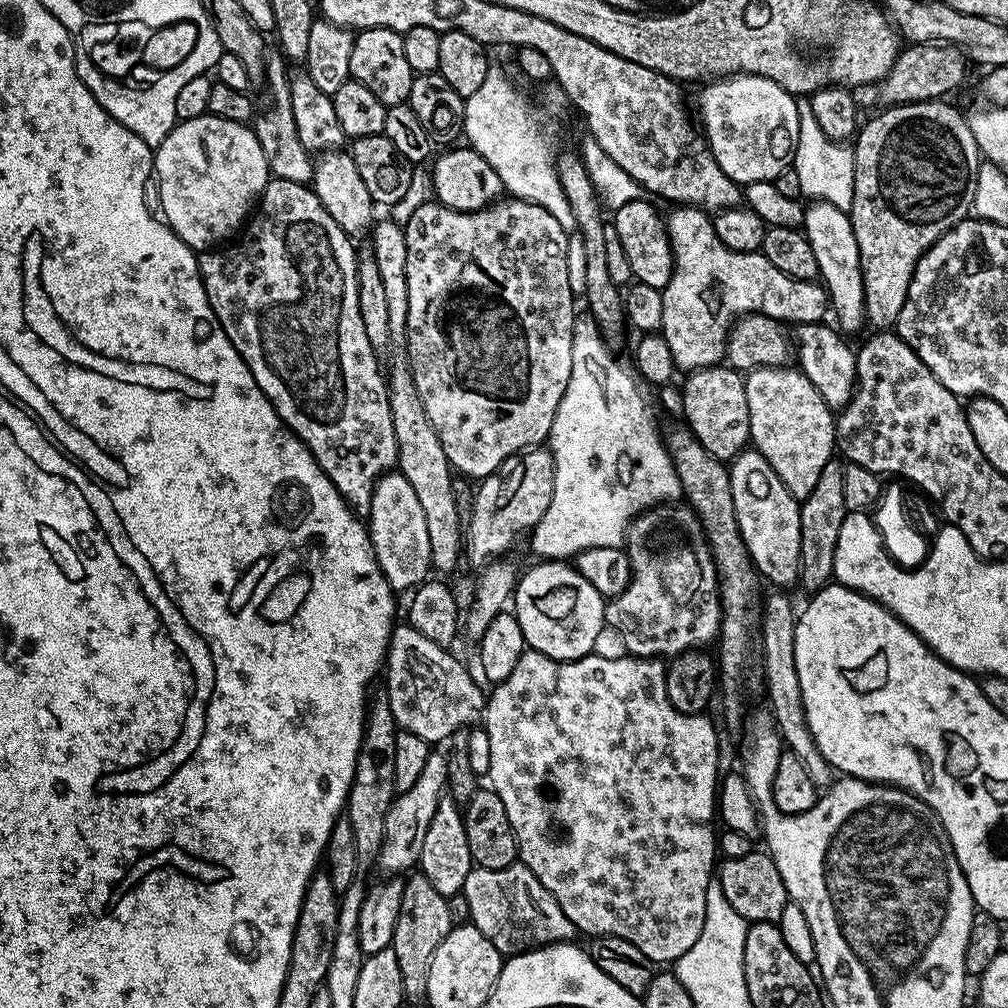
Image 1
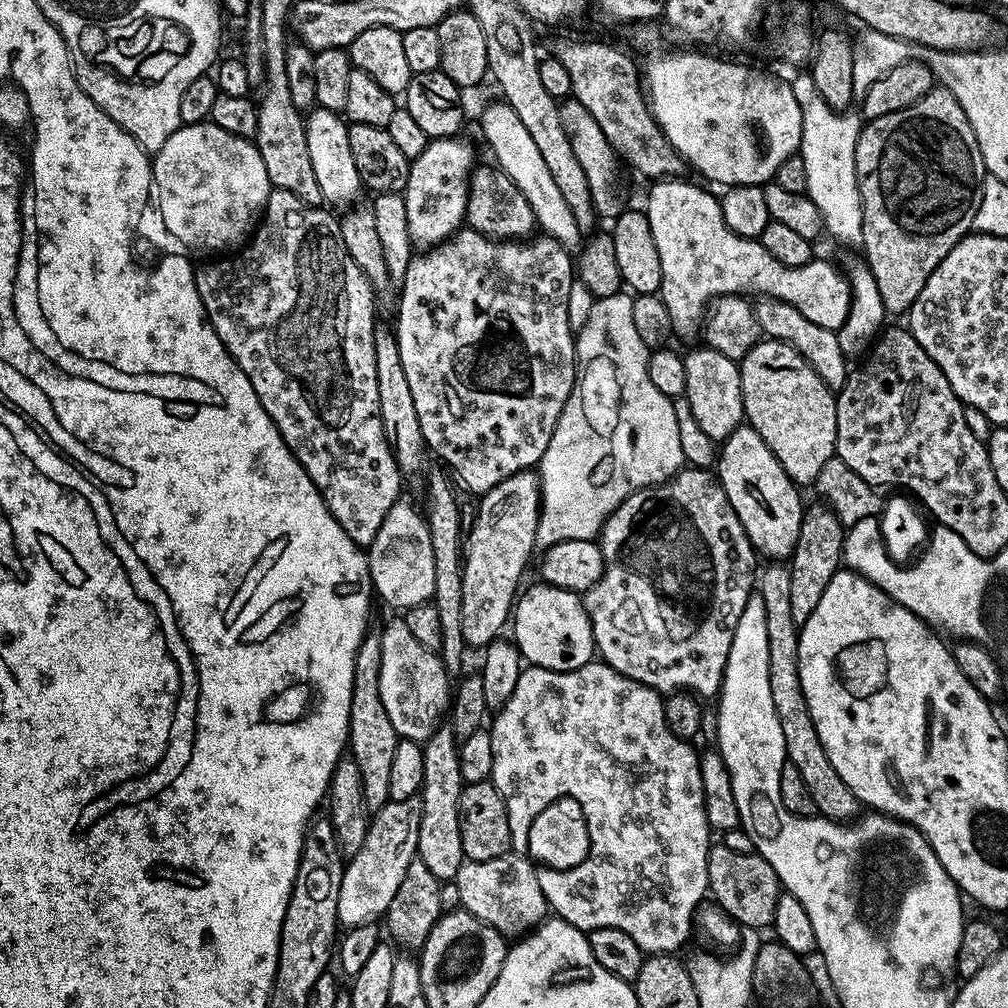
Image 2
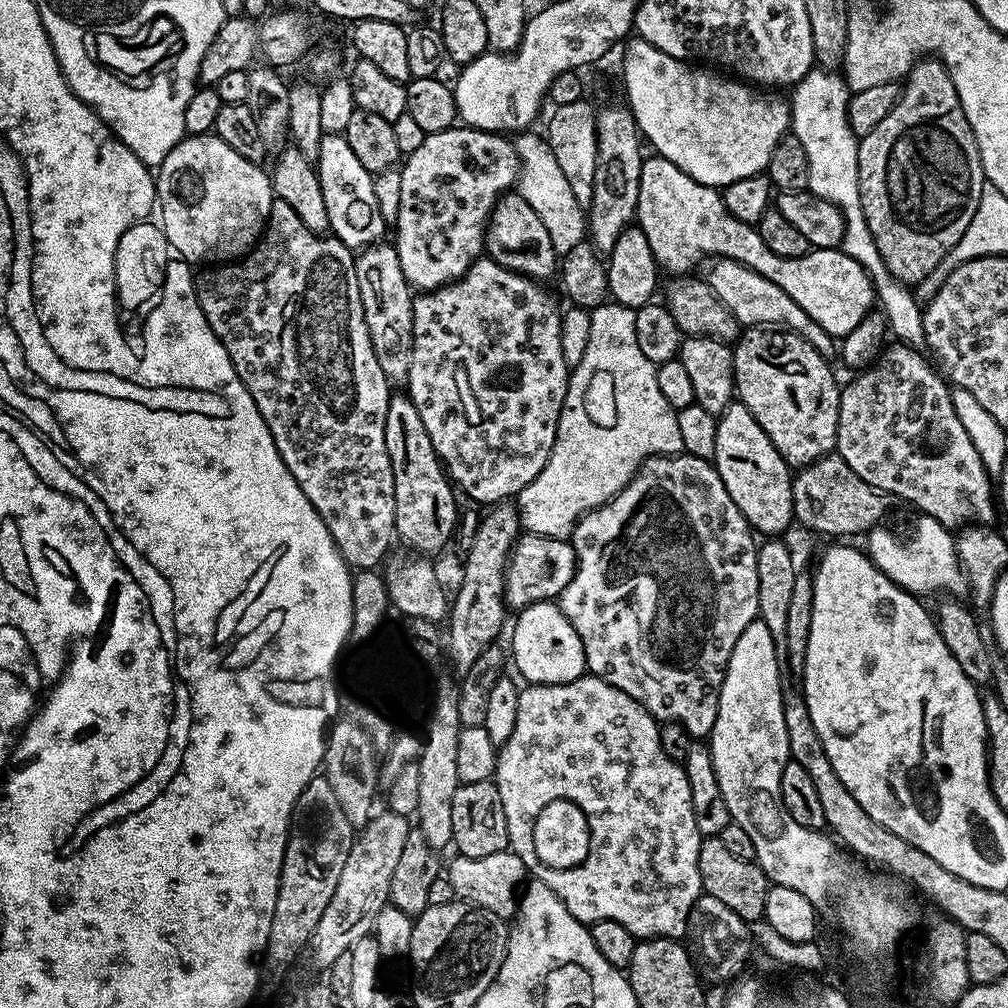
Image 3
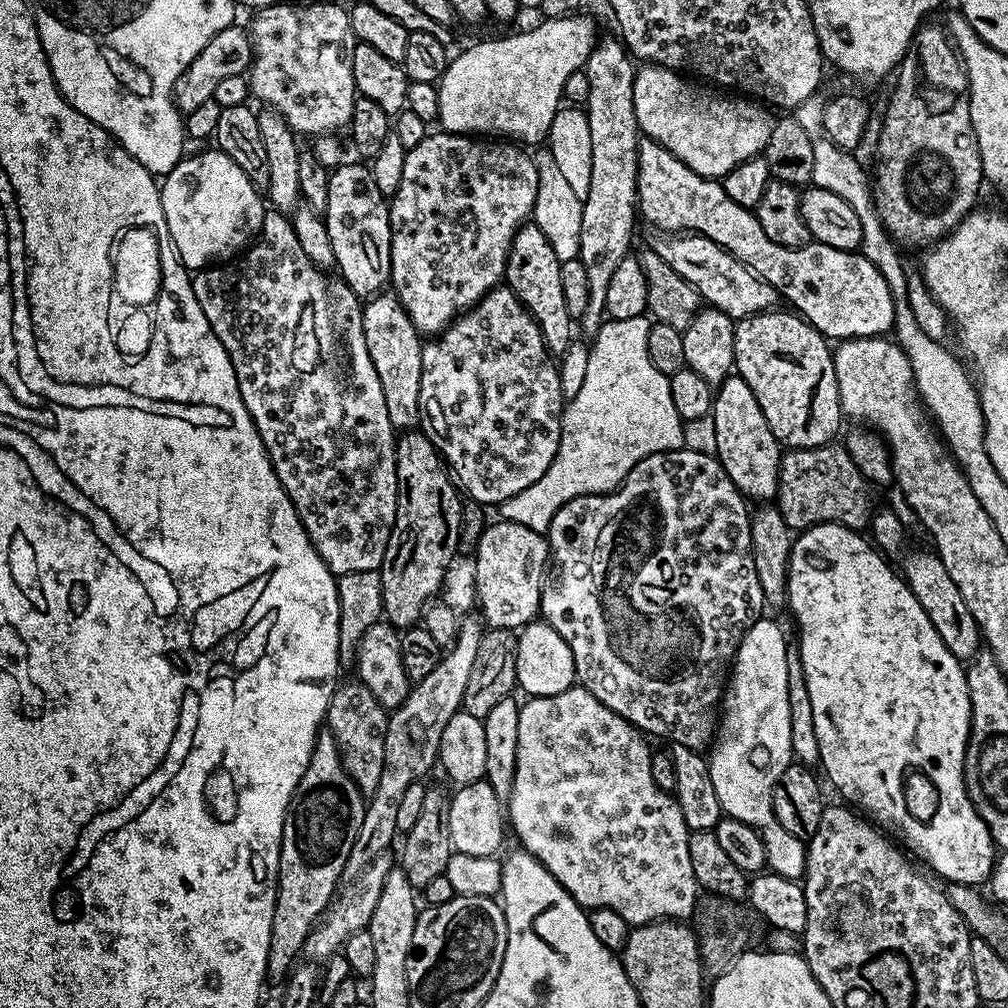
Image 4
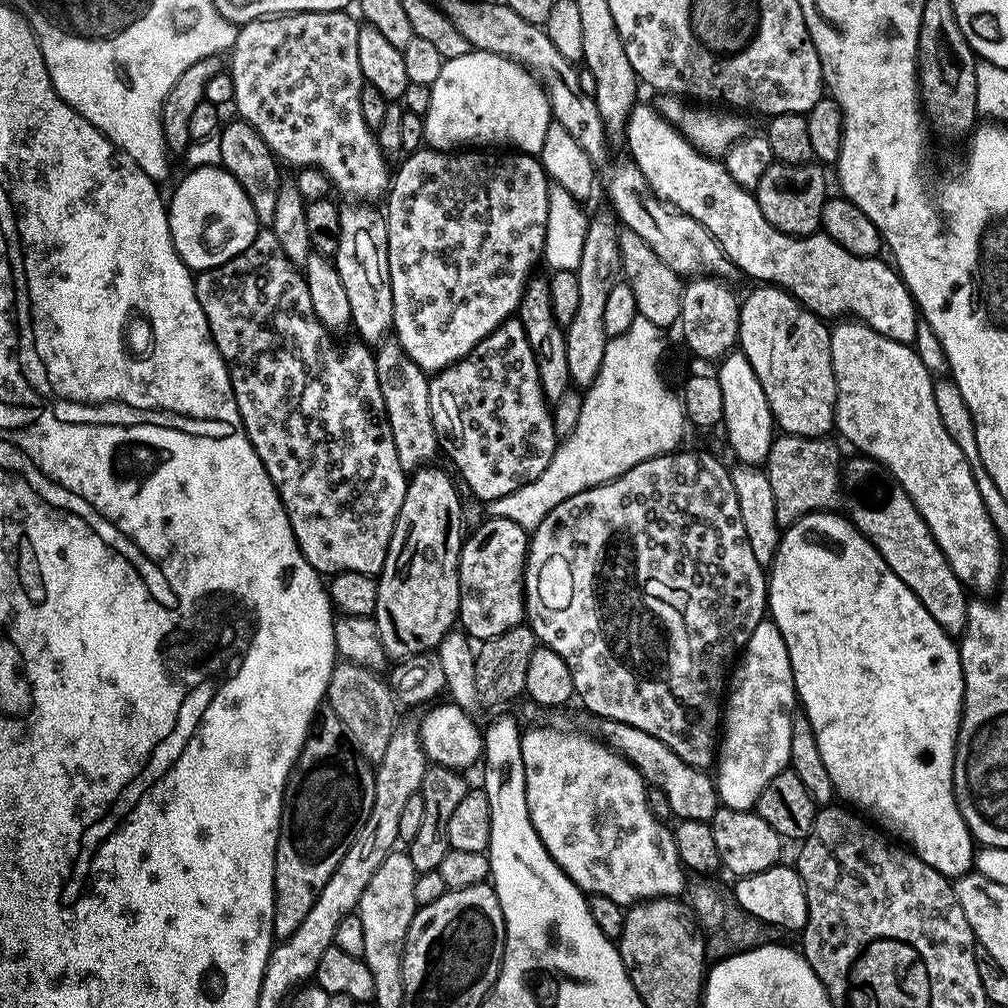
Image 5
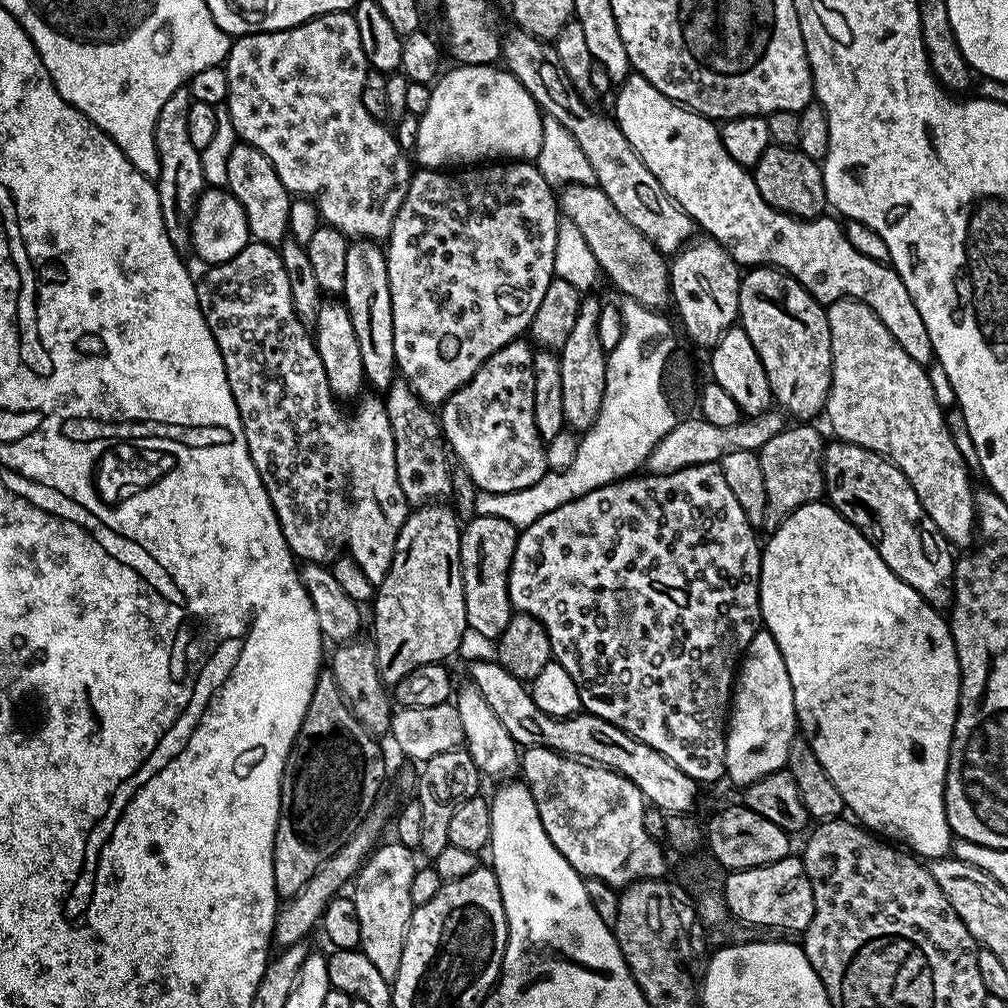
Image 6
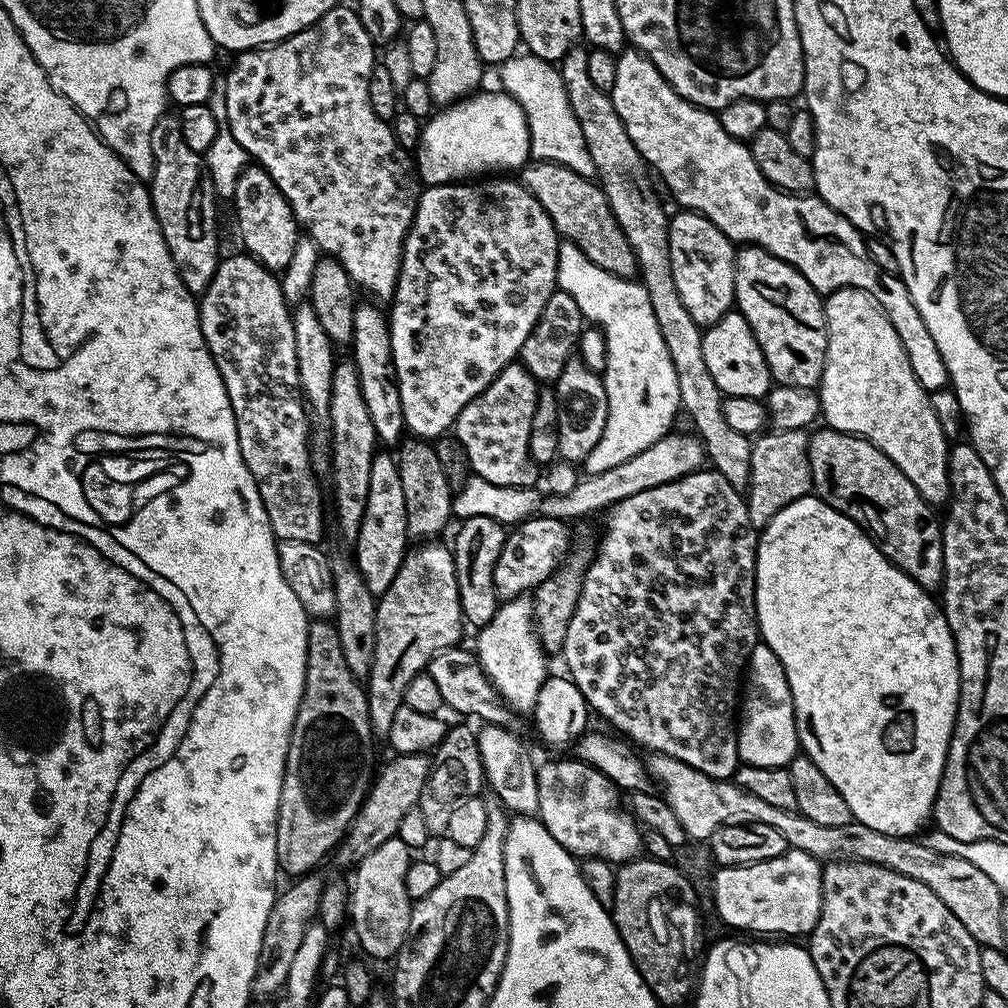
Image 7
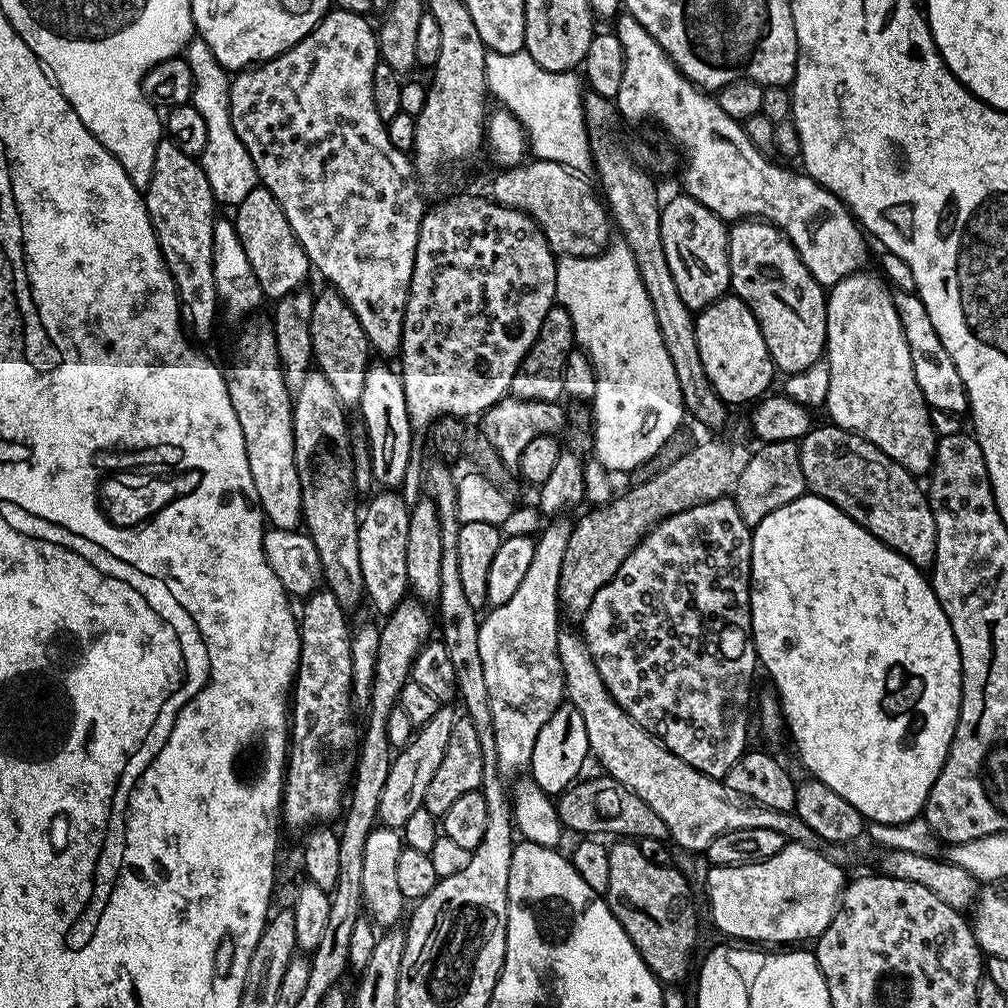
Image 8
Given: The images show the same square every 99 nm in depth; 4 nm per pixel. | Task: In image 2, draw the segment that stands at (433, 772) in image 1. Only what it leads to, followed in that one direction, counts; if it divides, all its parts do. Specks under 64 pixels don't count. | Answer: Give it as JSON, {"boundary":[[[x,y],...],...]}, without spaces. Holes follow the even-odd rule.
{"boundary":[[[419,795],[402,800],[389,800],[379,811],[373,813],[361,849],[345,863],[338,896],[337,923],[341,927],[348,930],[357,928],[363,924],[373,923],[378,920],[378,916],[383,917],[387,913],[407,867],[417,857],[420,826]]]}

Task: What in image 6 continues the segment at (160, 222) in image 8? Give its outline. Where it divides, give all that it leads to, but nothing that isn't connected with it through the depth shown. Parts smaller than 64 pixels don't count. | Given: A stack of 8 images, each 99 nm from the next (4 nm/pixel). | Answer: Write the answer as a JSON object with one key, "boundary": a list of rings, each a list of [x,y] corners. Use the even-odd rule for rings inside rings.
{"boundary":[[[187,87],[174,90],[174,94],[166,98],[162,110],[158,110],[158,122],[154,130],[156,149],[160,159],[160,174],[155,181],[156,193],[160,195],[162,218],[168,237],[178,250],[189,247],[196,201],[200,199],[200,193],[206,188],[200,161],[201,149],[196,148],[194,142],[190,142],[190,133],[186,127],[186,118],[190,114],[192,101],[191,91]]]}

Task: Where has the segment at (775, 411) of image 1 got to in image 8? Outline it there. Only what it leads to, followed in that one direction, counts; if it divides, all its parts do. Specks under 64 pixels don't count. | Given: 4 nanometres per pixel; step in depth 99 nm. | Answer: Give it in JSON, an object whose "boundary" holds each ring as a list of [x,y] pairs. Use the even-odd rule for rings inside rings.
{"boundary":[[[745,218],[733,223],[728,228],[728,265],[732,275],[731,291],[739,300],[746,302],[746,306],[750,306],[762,330],[762,338],[766,342],[766,350],[773,365],[779,371],[781,368],[781,373],[791,374],[816,364],[825,355],[828,343],[826,288],[818,283],[810,270],[806,270],[798,250],[788,241],[787,236],[775,224],[759,218]]]}

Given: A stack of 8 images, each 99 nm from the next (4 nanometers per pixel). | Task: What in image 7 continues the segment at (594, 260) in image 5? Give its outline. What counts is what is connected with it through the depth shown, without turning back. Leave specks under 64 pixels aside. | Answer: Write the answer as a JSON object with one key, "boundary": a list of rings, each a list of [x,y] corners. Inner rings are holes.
{"boundary":[[[573,358],[566,362],[562,374],[555,380],[554,391],[558,402],[559,459],[579,465],[588,457],[590,450],[598,446],[598,438],[602,438],[602,430],[606,430],[608,399],[603,375],[590,370],[590,366],[580,359]]]}

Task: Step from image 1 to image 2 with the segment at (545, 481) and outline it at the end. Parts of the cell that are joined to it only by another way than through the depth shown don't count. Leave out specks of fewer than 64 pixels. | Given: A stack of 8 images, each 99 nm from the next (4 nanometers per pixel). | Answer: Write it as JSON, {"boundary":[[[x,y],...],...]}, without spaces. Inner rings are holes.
{"boundary":[[[535,471],[519,472],[494,486],[479,497],[480,509],[472,529],[466,532],[466,551],[462,556],[462,638],[469,649],[483,650],[505,631],[514,612],[514,601],[521,591],[524,567],[537,547],[536,531],[540,517],[540,478]]]}

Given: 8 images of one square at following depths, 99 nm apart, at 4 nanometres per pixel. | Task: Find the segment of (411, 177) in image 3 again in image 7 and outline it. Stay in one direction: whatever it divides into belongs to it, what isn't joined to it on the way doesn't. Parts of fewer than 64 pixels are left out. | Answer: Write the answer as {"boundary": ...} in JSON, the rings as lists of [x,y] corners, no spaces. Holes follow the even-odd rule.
{"boundary":[[[484,178],[479,182],[430,184],[421,191],[420,199],[416,201],[412,225],[404,239],[400,273],[396,279],[396,295],[390,301],[392,312],[388,316],[390,346],[402,402],[404,427],[413,437],[432,442],[435,441],[435,436],[442,435],[447,428],[449,431],[465,406],[478,398],[478,394],[482,394],[482,390],[486,390],[486,386],[490,386],[490,382],[498,378],[498,374],[507,364],[513,363],[519,357],[522,342],[526,342],[530,330],[534,330],[538,314],[542,314],[542,306],[546,306],[546,298],[550,298],[550,294],[557,291],[556,267],[561,243],[561,237],[556,235],[556,228],[548,217],[547,210],[541,206],[538,198],[534,198],[534,194],[530,194],[530,190],[524,188],[519,179]]]}

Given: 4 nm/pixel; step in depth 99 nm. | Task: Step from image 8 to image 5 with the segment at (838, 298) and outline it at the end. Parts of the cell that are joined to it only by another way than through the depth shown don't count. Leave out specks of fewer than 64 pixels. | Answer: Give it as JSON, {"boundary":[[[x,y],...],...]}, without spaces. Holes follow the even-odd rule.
{"boundary":[[[855,318],[837,324],[840,325],[831,329],[830,338],[830,358],[836,379],[835,431],[840,431],[856,447],[857,453],[880,463],[900,483],[902,490],[906,490],[918,514],[922,514],[926,526],[930,526],[934,542],[938,542],[942,554],[946,554],[950,570],[954,570],[965,589],[976,594],[995,593],[1002,580],[1000,571],[1004,568],[1004,556],[1000,553],[1002,541],[990,522],[990,514],[986,514],[966,454],[958,450],[958,442],[954,442],[954,438],[946,434],[946,426],[942,426],[938,402],[934,402],[933,375],[923,365],[915,347],[886,338],[867,322]]]}

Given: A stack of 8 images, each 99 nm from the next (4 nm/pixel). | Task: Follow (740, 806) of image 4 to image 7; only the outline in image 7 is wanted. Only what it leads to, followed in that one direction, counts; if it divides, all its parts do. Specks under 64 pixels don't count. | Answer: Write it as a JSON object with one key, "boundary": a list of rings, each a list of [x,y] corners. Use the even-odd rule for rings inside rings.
{"boundary":[[[757,642],[746,665],[746,679],[742,684],[742,715],[738,720],[736,745],[740,755],[740,764],[750,766],[770,766],[787,768],[800,748],[800,739],[796,733],[796,715],[794,698],[790,694],[790,682],[778,654],[770,646]]]}

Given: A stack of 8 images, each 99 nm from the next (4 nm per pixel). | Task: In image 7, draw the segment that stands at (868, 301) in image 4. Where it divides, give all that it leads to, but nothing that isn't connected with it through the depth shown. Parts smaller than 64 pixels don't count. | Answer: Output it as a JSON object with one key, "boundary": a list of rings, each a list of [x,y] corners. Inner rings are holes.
{"boundary":[[[625,50],[616,56],[616,77],[611,93],[614,110],[618,110],[618,118],[622,118],[622,126],[626,126],[626,134],[630,134],[630,142],[642,154],[649,169],[657,177],[664,179],[666,187],[672,191],[674,199],[680,203],[681,209],[690,212],[701,212],[722,234],[740,246],[765,248],[770,254],[782,258],[782,262],[793,264],[810,286],[821,294],[837,292],[843,288],[860,288],[890,318],[890,326],[902,338],[902,346],[906,350],[906,358],[910,358],[910,366],[914,370],[914,378],[929,394],[949,387],[948,371],[942,354],[930,330],[926,330],[926,322],[922,322],[922,314],[918,314],[918,306],[914,306],[914,298],[910,298],[910,290],[906,290],[903,280],[894,272],[882,270],[870,258],[865,233],[857,230],[844,215],[834,210],[815,194],[797,194],[782,192],[758,170],[758,162],[754,162],[751,147],[745,141],[736,140],[726,130],[722,130],[722,122],[715,111],[699,108],[689,100],[683,100],[672,89],[670,82],[658,74],[654,62],[635,50]]]}

